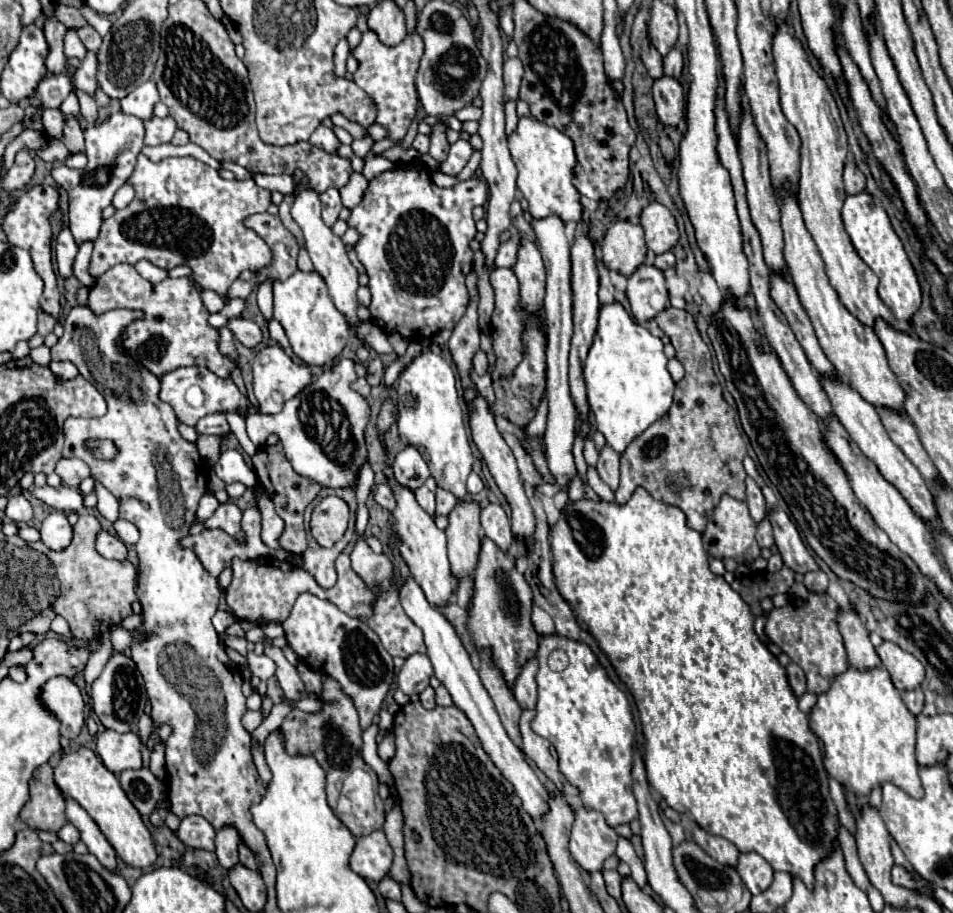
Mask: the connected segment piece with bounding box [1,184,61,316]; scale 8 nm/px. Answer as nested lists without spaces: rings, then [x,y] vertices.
[[[37,184],[29,190],[25,190],[7,210],[3,222],[1,222],[1,228],[7,236],[7,242],[13,244],[13,246],[19,246],[19,248],[25,248],[31,258],[33,258],[33,264],[35,264],[35,270],[37,274],[43,278],[45,282],[45,290],[43,290],[43,298],[41,298],[41,308],[51,314],[51,316],[57,316],[59,314],[59,290],[57,290],[57,282],[55,282],[55,272],[53,272],[53,266],[51,266],[51,214],[57,210],[57,204],[59,204],[59,190],[55,186],[49,186],[49,184]]]

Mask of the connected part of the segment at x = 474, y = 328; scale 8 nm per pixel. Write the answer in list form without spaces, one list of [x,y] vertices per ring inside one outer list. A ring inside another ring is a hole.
[[[472,271],[466,276],[465,284],[469,290],[469,308],[465,312],[465,316],[457,322],[447,348],[455,360],[457,372],[461,376],[461,384],[463,384],[463,398],[465,402],[471,406],[471,402],[477,398],[477,388],[469,376],[471,370],[471,362],[475,352],[479,350],[479,326],[477,326],[477,288],[476,273]]]

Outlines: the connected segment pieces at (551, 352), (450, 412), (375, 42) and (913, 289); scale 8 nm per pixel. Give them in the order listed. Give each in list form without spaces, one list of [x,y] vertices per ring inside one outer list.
[[[525,216],[525,220],[531,224],[535,232],[535,242],[543,254],[545,270],[547,270],[547,286],[545,286],[545,316],[547,316],[547,398],[549,398],[549,416],[547,416],[547,430],[545,430],[545,446],[547,446],[547,464],[551,474],[555,476],[559,486],[565,486],[567,480],[577,472],[573,462],[573,440],[575,440],[575,408],[569,394],[569,382],[567,382],[567,366],[569,366],[569,346],[573,336],[573,294],[571,294],[571,258],[569,258],[569,240],[565,236],[565,222],[559,216],[547,216],[547,218],[533,218]]]
[[[425,350],[399,376],[395,392],[399,408],[399,440],[405,446],[413,446],[423,454],[423,458],[429,462],[431,476],[435,478],[439,488],[451,492],[457,500],[463,500],[469,494],[465,488],[465,480],[473,466],[473,452],[463,424],[461,400],[457,394],[455,374],[451,366],[437,352]]]
[[[367,30],[363,34],[361,44],[355,48],[353,56],[359,62],[359,68],[353,74],[353,82],[359,88],[363,88],[375,100],[377,112],[379,112],[377,114],[377,124],[385,126],[389,130],[389,138],[399,142],[407,134],[409,124],[411,124],[411,120],[415,118],[415,112],[417,112],[419,96],[417,96],[417,90],[415,90],[415,74],[417,74],[417,68],[419,68],[419,60],[423,56],[421,36],[417,36],[417,34],[407,36],[401,44],[389,48],[389,46],[379,42],[377,34]]]
[[[867,192],[847,196],[845,206],[843,206],[843,222],[845,222],[845,230],[851,238],[857,254],[879,276],[879,296],[881,296],[881,300],[891,308],[891,312],[897,320],[909,322],[911,316],[921,306],[921,288],[919,288],[915,270],[913,270],[905,250],[903,250],[903,244],[901,244],[899,236],[895,234],[895,230],[889,222],[889,216],[883,210],[881,202],[877,202]]]

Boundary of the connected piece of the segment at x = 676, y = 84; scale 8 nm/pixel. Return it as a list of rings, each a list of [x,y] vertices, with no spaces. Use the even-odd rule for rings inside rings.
[[[661,76],[653,84],[653,98],[657,106],[657,116],[663,124],[677,126],[685,116],[685,94],[681,82],[671,76]]]

